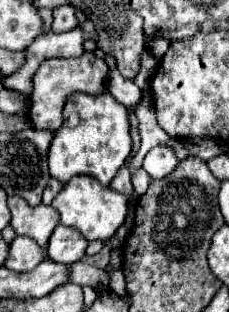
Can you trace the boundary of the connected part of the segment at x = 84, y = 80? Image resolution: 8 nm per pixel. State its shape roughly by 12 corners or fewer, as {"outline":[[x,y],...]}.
{"outline":[[93,53],[45,61],[33,77],[31,123],[57,131],[71,93],[103,93]]}

